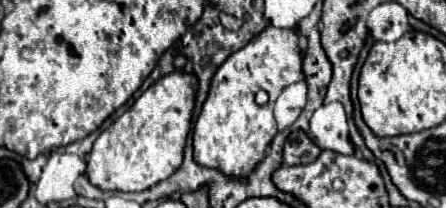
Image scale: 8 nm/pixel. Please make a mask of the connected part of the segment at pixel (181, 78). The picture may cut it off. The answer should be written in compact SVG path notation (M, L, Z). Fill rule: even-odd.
M170 72L162 76L156 84L152 84L120 118L114 120L114 124L106 130L100 132L96 138L92 152L86 156L86 176L90 182L102 190L122 190L122 192L140 192L148 190L150 186L166 180L172 176L184 158L184 146L186 138L190 134L190 124L192 124L192 112L194 112L194 96L196 96L196 86L190 84L198 82L194 74L190 72Z

